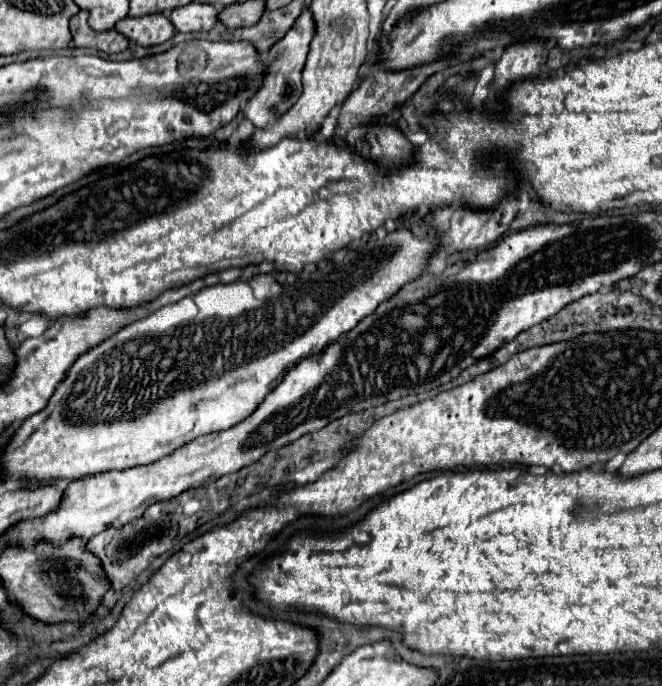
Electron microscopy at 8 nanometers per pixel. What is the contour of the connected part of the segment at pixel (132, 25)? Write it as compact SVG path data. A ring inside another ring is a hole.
M164 14L124 18L116 22L116 30L140 46L162 44L174 36L174 26Z

